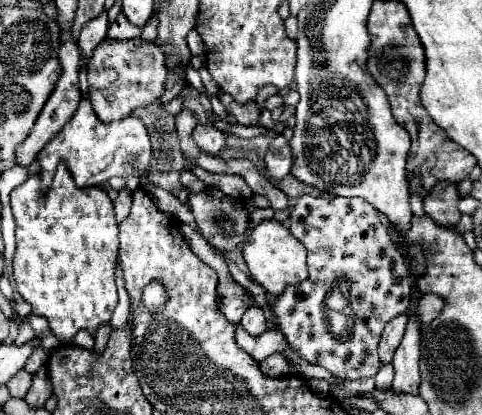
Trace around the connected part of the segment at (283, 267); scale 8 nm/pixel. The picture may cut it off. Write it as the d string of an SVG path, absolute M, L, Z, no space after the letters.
M274 219L262 221L256 225L250 233L250 237L244 243L244 259L250 269L252 279L264 287L264 291L272 297L278 297L288 285L298 285L300 281L308 279L308 267L306 267L306 249L300 245L292 233L280 225Z

